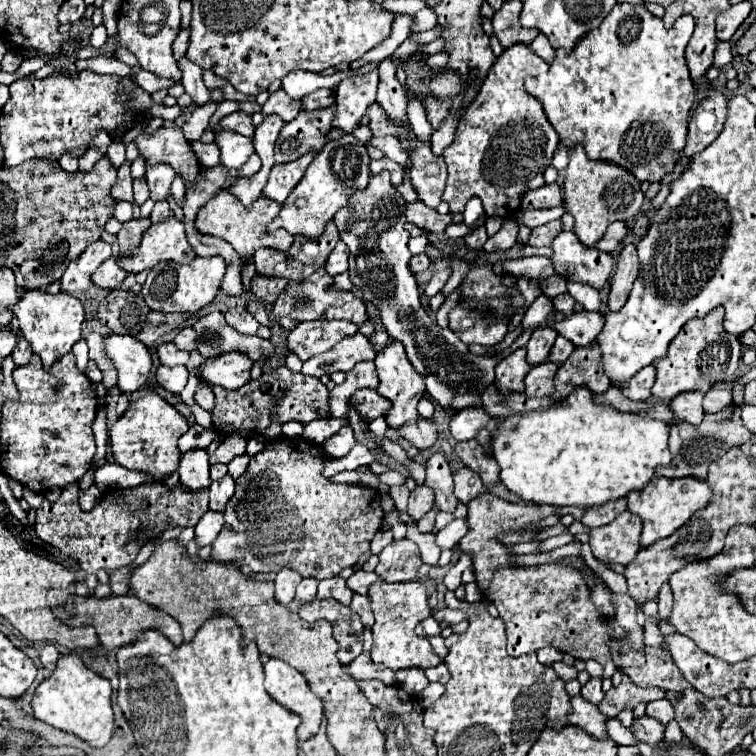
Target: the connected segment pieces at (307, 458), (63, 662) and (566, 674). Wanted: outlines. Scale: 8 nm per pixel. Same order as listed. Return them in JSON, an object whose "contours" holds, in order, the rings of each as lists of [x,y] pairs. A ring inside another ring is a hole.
{"contours":[[[[285,437],[276,441],[282,442],[267,444],[260,454],[252,456],[248,470],[236,480],[236,492],[226,504],[224,526],[212,544],[210,556],[214,562],[236,564],[250,574],[268,574],[292,568],[304,578],[334,578],[344,568],[352,568],[358,558],[370,550],[370,540],[380,530],[384,516],[378,492],[366,486],[332,484],[320,474],[324,460],[322,450],[303,437]]],[[[70,654],[70,656],[62,656],[52,676],[46,678],[36,688],[32,698],[32,710],[38,720],[62,732],[74,734],[76,738],[88,742],[92,748],[102,748],[108,744],[114,728],[110,696],[112,696],[110,682],[88,670],[78,656]]],[[[560,661],[552,664],[551,667],[565,682],[568,682],[577,678],[578,671],[575,669],[574,666],[566,665],[564,662]]]]}

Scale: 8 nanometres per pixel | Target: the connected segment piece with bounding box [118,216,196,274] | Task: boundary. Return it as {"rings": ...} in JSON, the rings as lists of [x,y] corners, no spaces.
{"rings":[[[172,216],[170,220],[152,224],[144,232],[144,236],[142,236],[138,248],[134,248],[134,252],[118,256],[118,264],[128,274],[138,274],[142,270],[154,268],[154,264],[158,264],[158,262],[174,260],[178,264],[186,264],[194,258],[196,258],[196,254],[186,242],[184,224]]]}

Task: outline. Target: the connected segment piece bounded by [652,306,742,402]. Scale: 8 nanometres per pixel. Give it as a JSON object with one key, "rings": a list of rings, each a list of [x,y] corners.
{"rings":[[[714,308],[704,318],[694,318],[686,322],[680,334],[670,342],[668,356],[664,360],[654,362],[656,368],[656,382],[652,386],[652,396],[660,398],[662,402],[670,402],[674,396],[682,392],[708,392],[716,384],[730,382],[740,366],[742,358],[742,344],[736,336],[728,334],[722,326],[724,308]]]}

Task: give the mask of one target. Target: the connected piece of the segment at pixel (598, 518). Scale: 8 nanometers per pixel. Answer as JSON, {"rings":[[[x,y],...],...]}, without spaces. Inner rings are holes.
{"rings":[[[626,498],[614,500],[614,502],[606,502],[602,506],[594,506],[594,508],[586,508],[586,514],[582,516],[582,524],[586,528],[598,528],[598,526],[606,526],[610,524],[618,514],[622,514],[626,510]]]}

